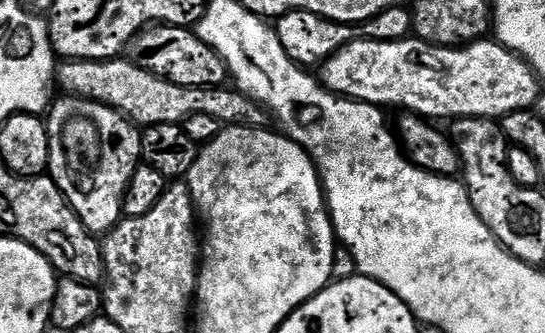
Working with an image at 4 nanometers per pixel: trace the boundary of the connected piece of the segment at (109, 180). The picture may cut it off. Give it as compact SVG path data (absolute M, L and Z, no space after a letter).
M77 97L55 98L45 116L48 137L50 138L49 176L64 193L80 221L95 237L105 236L116 224L122 222L122 206L126 200L126 190L142 162L142 131L116 109L91 99Z

